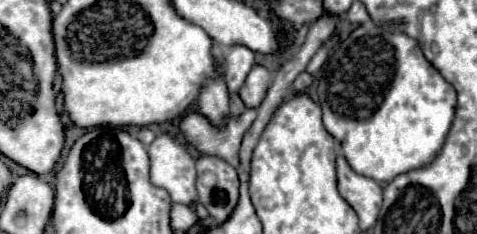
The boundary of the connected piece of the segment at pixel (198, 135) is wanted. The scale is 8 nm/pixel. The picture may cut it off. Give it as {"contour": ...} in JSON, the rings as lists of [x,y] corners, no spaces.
{"contour":[[[247,108],[239,118],[229,118],[223,126],[211,124],[201,112],[189,112],[181,118],[179,130],[187,144],[199,150],[203,156],[219,156],[231,166],[239,164],[239,146],[243,134],[251,128],[257,116],[255,108]]]}

